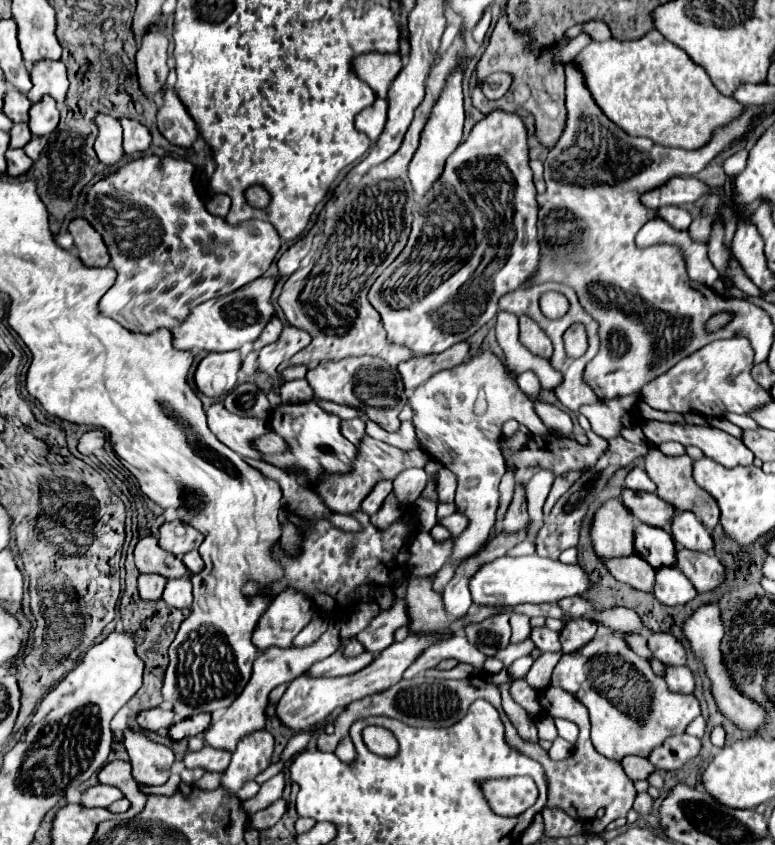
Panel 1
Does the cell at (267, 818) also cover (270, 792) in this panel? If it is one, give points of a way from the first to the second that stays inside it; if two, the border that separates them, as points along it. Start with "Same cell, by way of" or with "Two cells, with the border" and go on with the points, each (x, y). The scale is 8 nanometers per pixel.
Two cells, with the border (250, 818), (257, 811), (268, 808), (270, 804), (273, 804), (282, 797)

